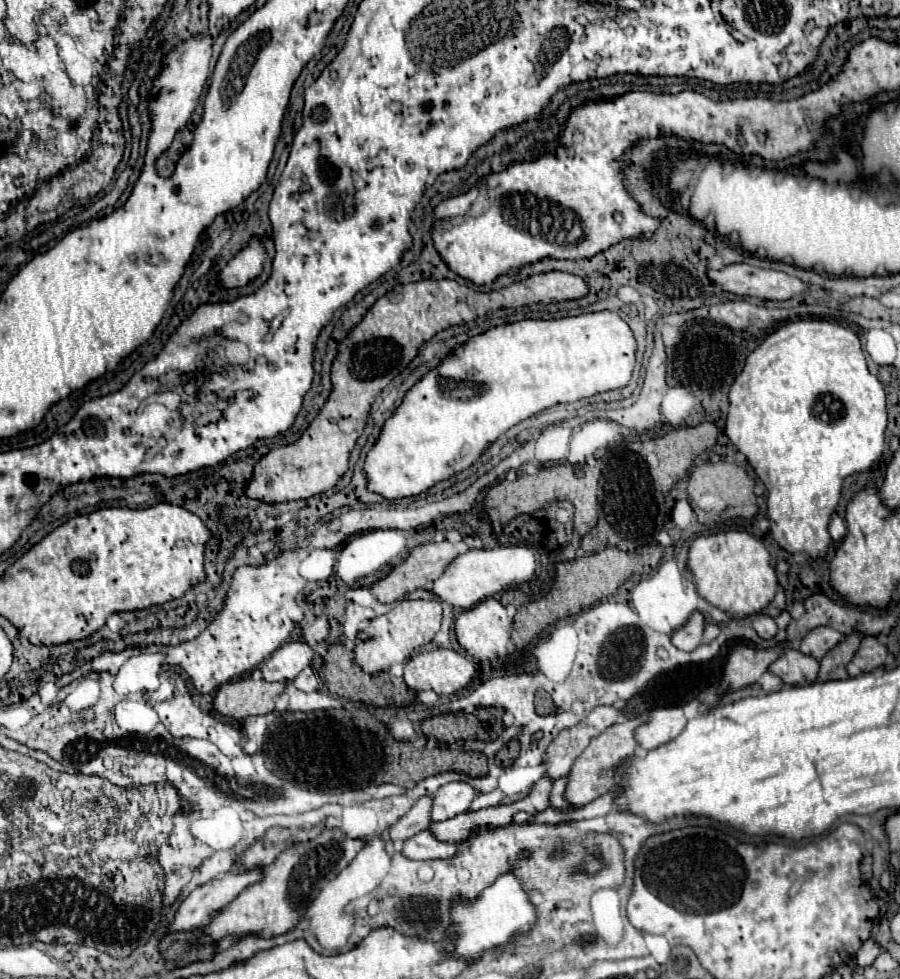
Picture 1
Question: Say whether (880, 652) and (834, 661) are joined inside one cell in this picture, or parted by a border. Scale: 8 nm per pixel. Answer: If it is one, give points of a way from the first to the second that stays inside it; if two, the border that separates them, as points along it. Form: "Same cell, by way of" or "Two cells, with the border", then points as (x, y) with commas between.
Two cells, with the border (849, 676), (847, 672), (848, 663), (852, 660), (852, 657), (854, 657), (856, 651), (859, 649), (863, 636)

